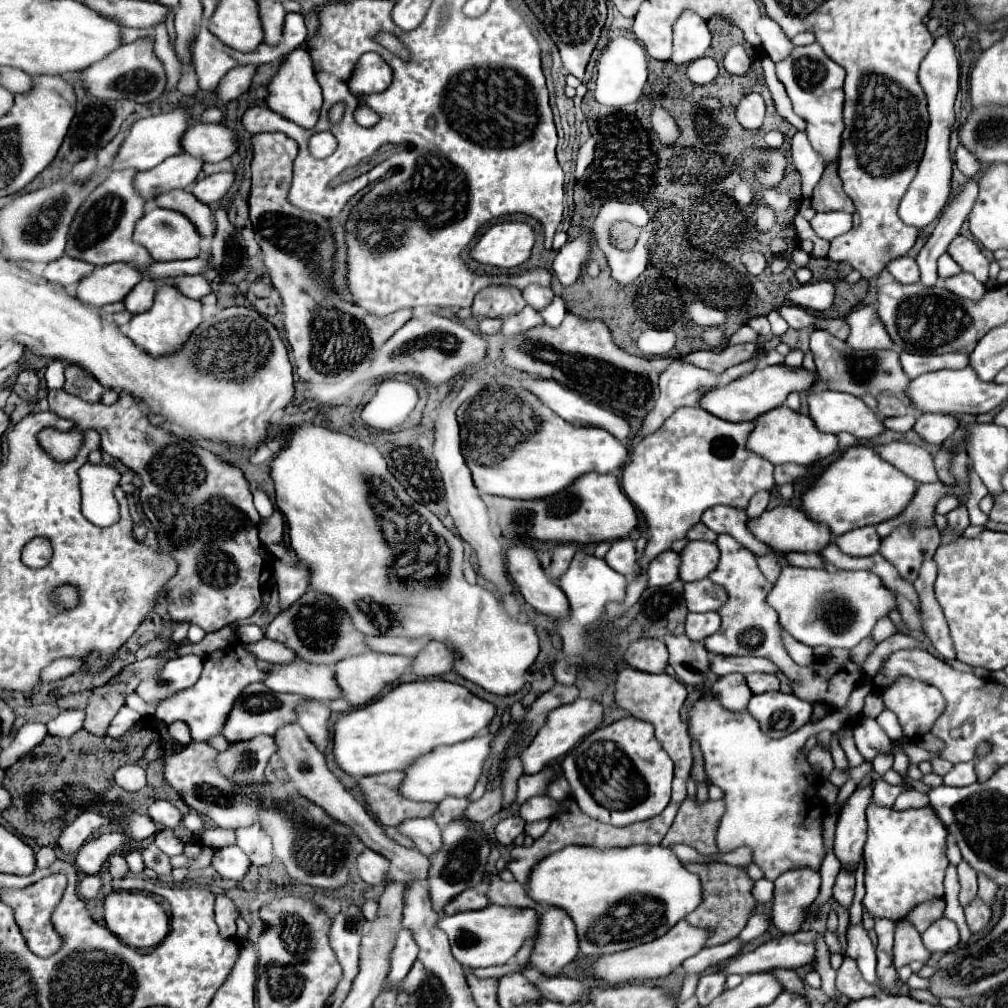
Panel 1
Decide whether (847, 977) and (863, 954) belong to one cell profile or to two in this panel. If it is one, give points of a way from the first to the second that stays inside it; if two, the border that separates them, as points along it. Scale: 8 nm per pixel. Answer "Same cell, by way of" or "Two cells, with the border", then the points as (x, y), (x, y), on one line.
Two cells, with the border (845, 954), (846, 956), (849, 956), (850, 958), (856, 960), (861, 975), (866, 979), (866, 982), (869, 982), (870, 984), (876, 986)

